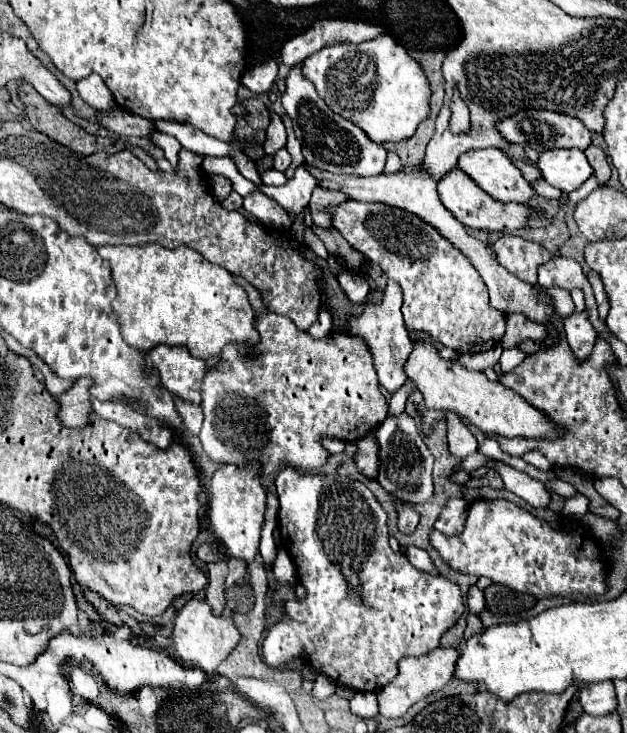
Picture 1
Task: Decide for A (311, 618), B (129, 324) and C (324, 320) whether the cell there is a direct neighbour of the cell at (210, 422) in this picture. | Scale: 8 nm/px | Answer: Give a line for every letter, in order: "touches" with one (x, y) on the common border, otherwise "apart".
A: touches (292, 467)
B: touches (257, 341)
C: touches (315, 337)

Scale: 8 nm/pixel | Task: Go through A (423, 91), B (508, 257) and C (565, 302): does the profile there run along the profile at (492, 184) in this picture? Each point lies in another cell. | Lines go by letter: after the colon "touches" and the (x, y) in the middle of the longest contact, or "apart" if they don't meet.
A: apart
B: apart
C: apart

